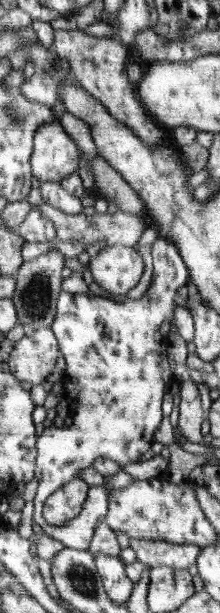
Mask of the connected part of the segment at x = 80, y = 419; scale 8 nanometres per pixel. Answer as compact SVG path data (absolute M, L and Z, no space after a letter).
M158 236L152 245L154 274L149 288L138 300L111 300L102 296L88 297L87 294L69 293L61 290L57 299L57 312L50 325L57 336L60 353L66 360L65 379L74 383L78 393L76 410L71 428L54 425L42 430L38 437L38 459L35 478L38 488L34 500L33 519L42 527L43 532L61 541L65 547L88 550L96 533L97 523L104 521L108 512L108 490L105 486L89 487L82 510L76 517L62 526L51 525L44 516L45 503L61 486L73 482L80 471L92 467L102 458L114 460L121 467L130 463L140 463L140 457L150 449L154 442L154 433L162 421L162 399L166 395L168 383L172 379L172 368L166 353L162 351L162 335L158 333L164 321L174 320L175 296L178 289L189 283L189 272L180 256L178 247L168 239Z

